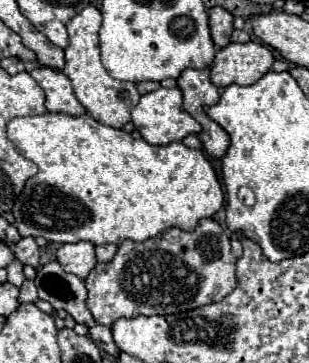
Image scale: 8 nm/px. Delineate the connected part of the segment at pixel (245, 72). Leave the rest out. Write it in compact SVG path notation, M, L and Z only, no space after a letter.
M229 43L215 55L211 65L211 83L221 89L233 83L253 85L271 69L273 61L271 51L261 43Z

